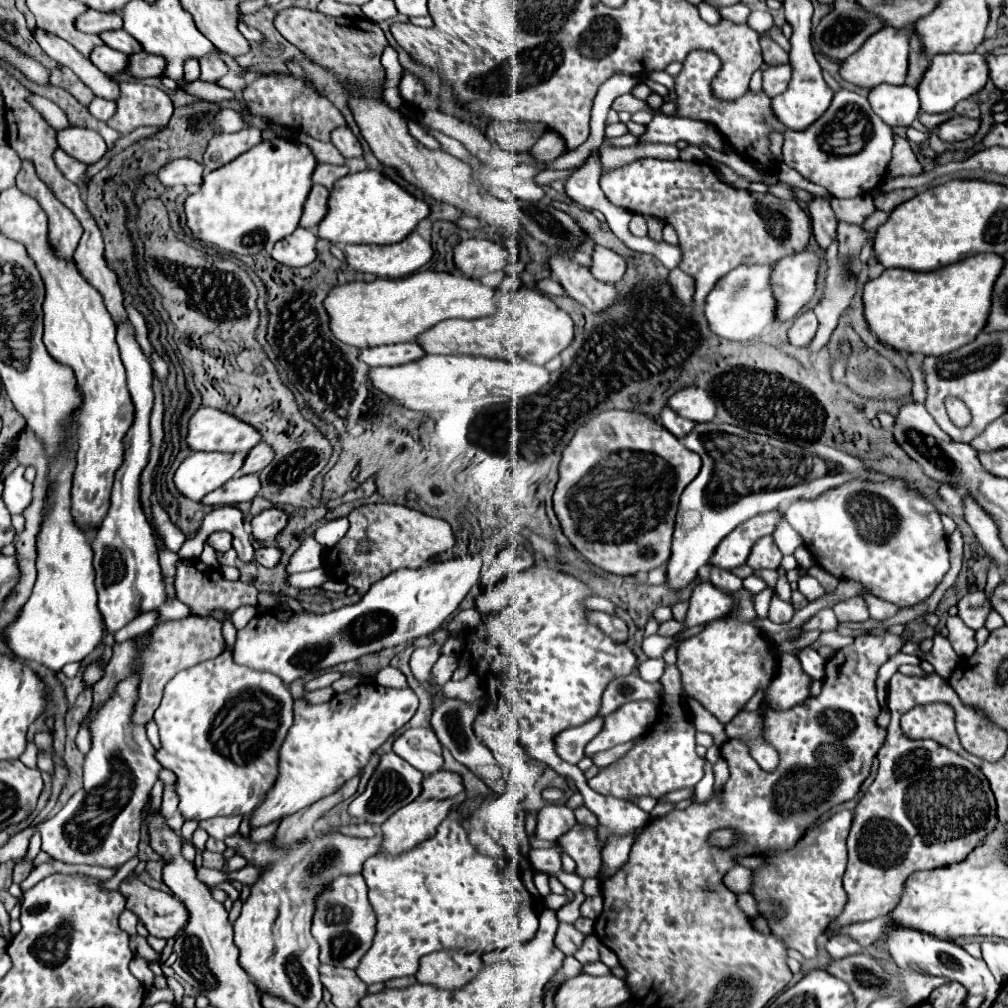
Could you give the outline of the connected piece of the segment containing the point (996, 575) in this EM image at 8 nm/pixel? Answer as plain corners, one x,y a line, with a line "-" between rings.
991,561
990,570
987,577
987,584
984,589
988,601
990,600
990,596
995,587
1001,582
1001,579
1002,577
997,569
996,564

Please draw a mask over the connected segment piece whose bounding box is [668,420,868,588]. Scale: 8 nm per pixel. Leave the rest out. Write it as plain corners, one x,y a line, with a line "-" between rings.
718,420
696,424
682,442
702,458
702,470
680,498
672,540
674,554
668,560
668,584
672,588
688,586
696,578
698,568
708,564
720,540
744,520
798,498
816,498
830,488
868,474
868,468
858,458
836,448
822,444
798,448

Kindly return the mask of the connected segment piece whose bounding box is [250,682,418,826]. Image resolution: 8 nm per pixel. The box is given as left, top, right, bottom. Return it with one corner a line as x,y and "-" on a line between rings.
362,682
332,700
308,706
304,698
294,702
294,724
280,748
280,776
264,802
252,812
252,826
264,826
290,816
308,804
336,792
346,780
358,776
370,754
400,730
416,712
418,698
410,688
384,688

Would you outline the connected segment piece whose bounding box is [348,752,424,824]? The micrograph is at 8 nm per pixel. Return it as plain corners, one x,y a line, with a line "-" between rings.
394,752
382,754
378,768
374,770
364,794
360,794
348,808
350,816
362,818
370,824
382,824
384,820
388,820
398,808
410,804
412,800
416,800
416,796
420,794
420,784
424,780
424,774
418,772
416,768
412,768
406,760
402,760
400,756
396,756

